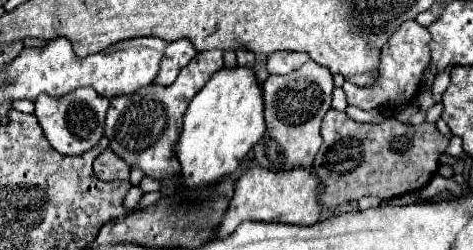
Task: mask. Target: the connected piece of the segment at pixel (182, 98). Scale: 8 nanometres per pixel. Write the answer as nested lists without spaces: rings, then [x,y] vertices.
[[[219,49],[213,51],[203,51],[197,53],[195,59],[179,73],[177,81],[173,85],[159,85],[159,83],[151,83],[139,91],[135,91],[133,95],[121,95],[121,97],[113,97],[109,111],[107,111],[107,121],[105,121],[105,137],[109,139],[109,147],[115,155],[119,155],[121,159],[125,159],[125,163],[129,163],[129,167],[137,167],[145,173],[145,177],[151,179],[167,179],[167,177],[179,177],[179,161],[175,157],[175,145],[177,145],[177,137],[181,137],[181,127],[183,127],[183,113],[187,111],[191,99],[201,91],[201,87],[209,81],[209,77],[213,75],[213,71],[219,71],[223,67],[223,53]]]

